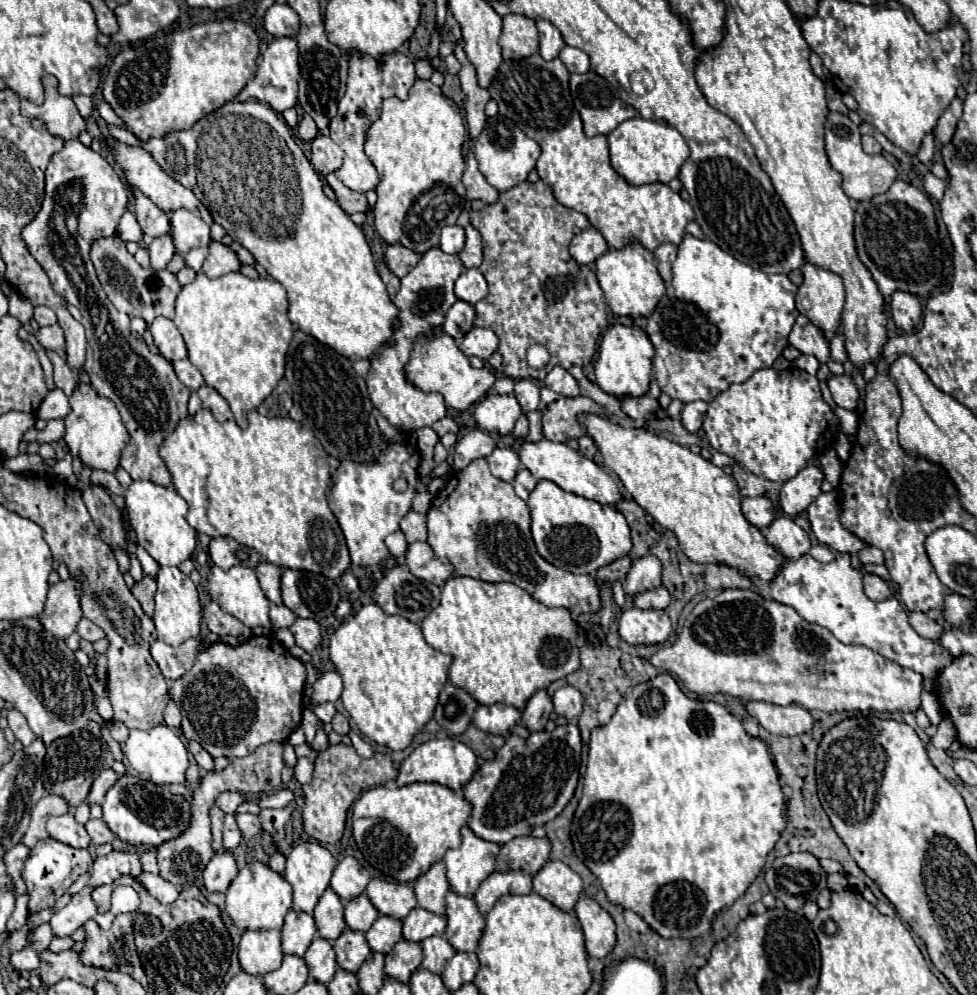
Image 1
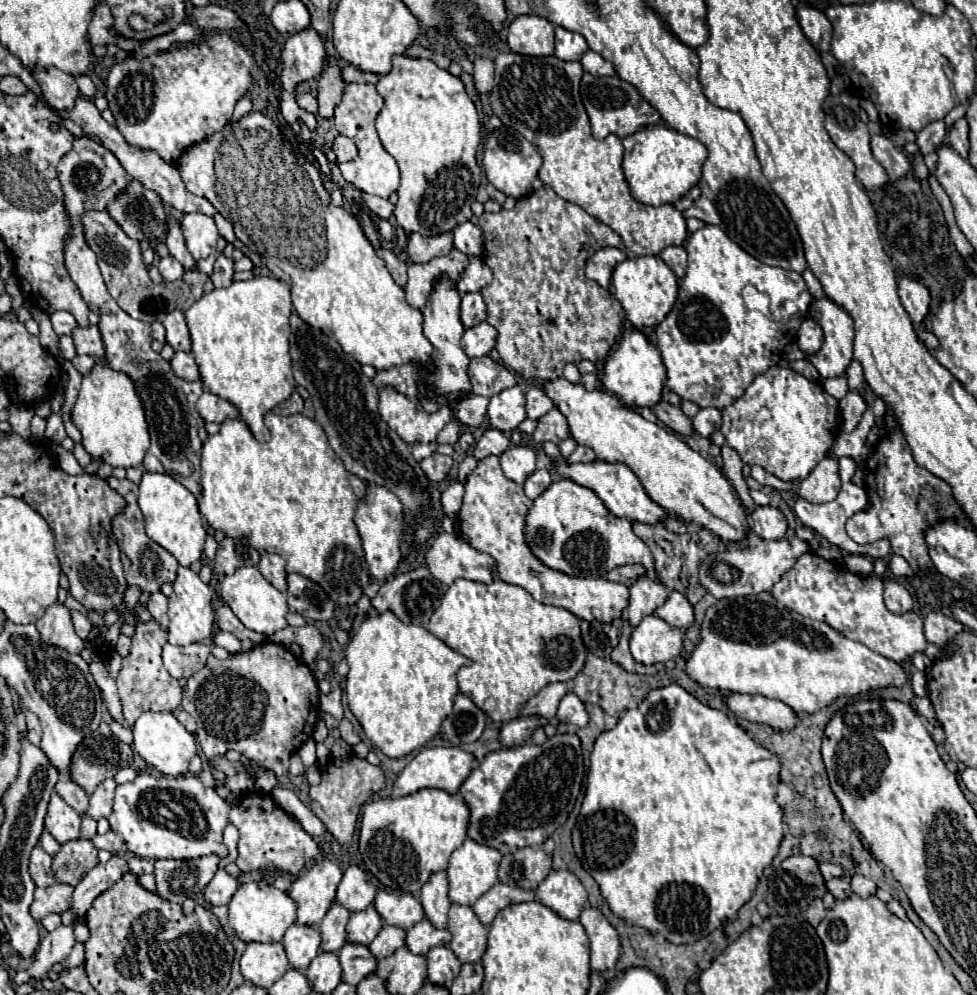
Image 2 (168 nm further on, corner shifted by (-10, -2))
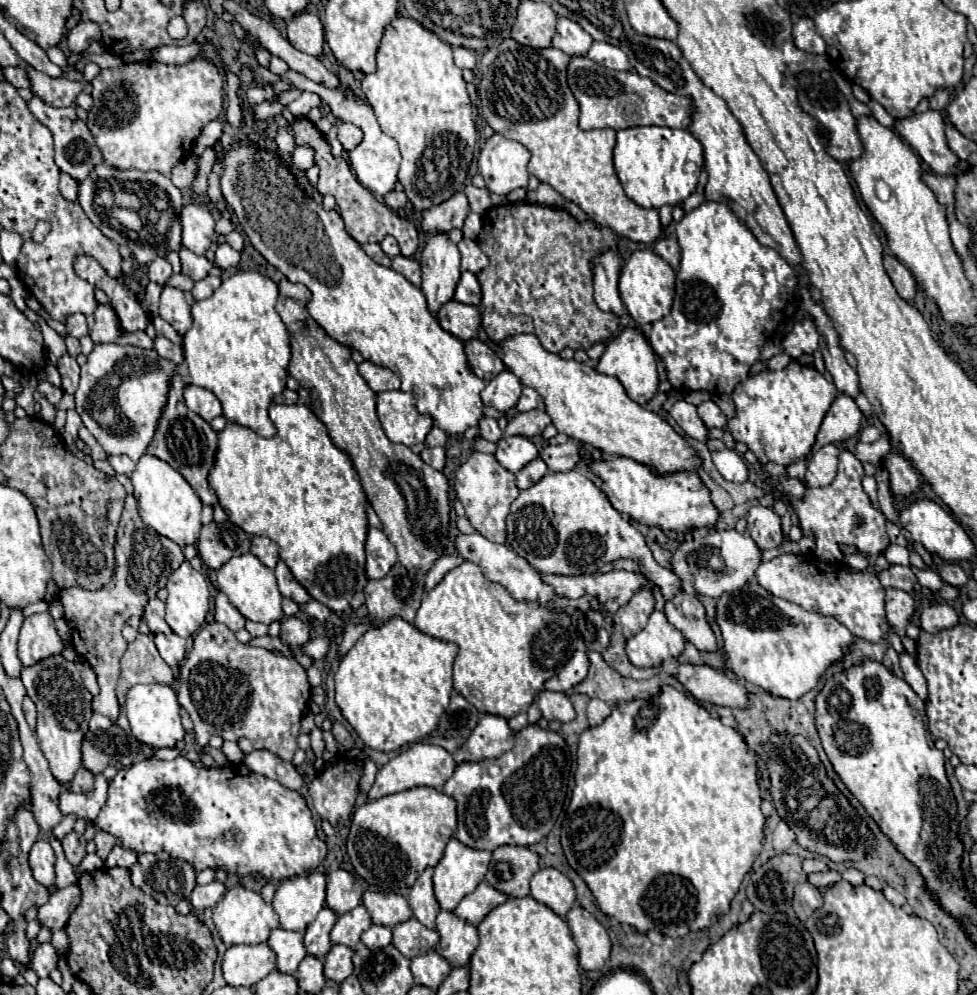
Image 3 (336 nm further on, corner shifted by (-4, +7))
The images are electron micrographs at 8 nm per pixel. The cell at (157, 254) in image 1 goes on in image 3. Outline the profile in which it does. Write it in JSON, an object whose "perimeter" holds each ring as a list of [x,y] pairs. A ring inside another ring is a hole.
{"perimeter":[[[156,258],[150,266],[148,266],[148,278],[158,282],[158,284],[164,284],[172,274],[172,266],[166,258]]]}

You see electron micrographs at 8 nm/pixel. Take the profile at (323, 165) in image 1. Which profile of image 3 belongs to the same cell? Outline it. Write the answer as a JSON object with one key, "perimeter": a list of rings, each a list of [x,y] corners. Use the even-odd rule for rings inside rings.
{"perimeter":[[[338,124],[338,140],[344,150],[354,150],[362,142],[362,130],[354,124]]]}

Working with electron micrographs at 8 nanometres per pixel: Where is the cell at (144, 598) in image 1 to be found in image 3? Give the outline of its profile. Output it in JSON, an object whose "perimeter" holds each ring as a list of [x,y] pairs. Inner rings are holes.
{"perimeter":[[[158,596],[150,598],[150,602],[146,606],[146,612],[144,612],[144,618],[146,618],[152,634],[156,634],[156,632],[170,634],[172,632],[170,626],[166,624],[166,620],[164,620],[164,602]]]}

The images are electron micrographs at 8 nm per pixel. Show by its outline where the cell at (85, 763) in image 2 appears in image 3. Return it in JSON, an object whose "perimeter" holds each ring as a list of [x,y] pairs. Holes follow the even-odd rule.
{"perimeter":[[[118,726],[104,732],[88,730],[82,742],[82,766],[92,774],[100,774],[106,766],[128,768],[150,758],[152,752],[150,746],[144,746],[132,736],[128,738],[128,734]]]}

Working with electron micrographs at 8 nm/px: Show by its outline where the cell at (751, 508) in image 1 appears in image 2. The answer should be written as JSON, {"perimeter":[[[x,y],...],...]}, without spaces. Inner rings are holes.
{"perimeter":[[[770,505],[756,507],[750,517],[752,517],[752,531],[758,537],[772,539],[772,541],[784,539],[788,523],[786,523],[786,517],[780,513],[780,509],[774,509]]]}

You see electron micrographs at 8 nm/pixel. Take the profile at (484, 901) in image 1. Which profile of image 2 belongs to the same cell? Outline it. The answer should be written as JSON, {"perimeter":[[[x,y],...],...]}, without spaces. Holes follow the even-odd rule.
{"perimeter":[[[496,883],[488,893],[484,893],[472,905],[472,909],[478,915],[480,923],[484,927],[490,927],[490,923],[494,921],[494,917],[500,909],[504,909],[512,903],[524,903],[524,901],[534,901],[534,893],[518,889],[518,887],[508,887],[504,883]]]}

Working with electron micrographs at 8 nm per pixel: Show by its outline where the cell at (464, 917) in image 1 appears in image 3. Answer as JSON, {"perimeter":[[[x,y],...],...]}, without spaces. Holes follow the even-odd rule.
{"perimeter":[[[440,910],[436,918],[436,930],[440,934],[438,952],[452,966],[466,966],[472,952],[478,946],[478,930],[470,922],[458,918],[454,912]]]}

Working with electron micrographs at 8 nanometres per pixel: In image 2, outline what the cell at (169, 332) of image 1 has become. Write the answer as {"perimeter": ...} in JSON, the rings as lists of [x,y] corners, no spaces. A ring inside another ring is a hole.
{"perimeter":[[[170,311],[162,321],[166,327],[166,341],[172,345],[174,351],[190,353],[190,333],[186,327],[186,319],[182,311]]]}

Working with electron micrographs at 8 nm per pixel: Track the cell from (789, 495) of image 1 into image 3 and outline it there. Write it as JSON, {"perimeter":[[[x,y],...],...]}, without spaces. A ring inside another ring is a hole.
{"perimeter":[[[834,444],[822,446],[808,462],[804,484],[812,488],[828,486],[836,476],[836,466],[838,466],[838,448]]]}

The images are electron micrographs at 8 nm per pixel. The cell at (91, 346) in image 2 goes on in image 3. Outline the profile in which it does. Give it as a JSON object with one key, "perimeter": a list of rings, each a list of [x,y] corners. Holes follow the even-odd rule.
{"perimeter":[[[102,304],[94,310],[94,314],[86,316],[88,320],[88,336],[94,344],[100,342],[116,342],[120,330],[116,330],[116,314],[112,314],[112,306]]]}

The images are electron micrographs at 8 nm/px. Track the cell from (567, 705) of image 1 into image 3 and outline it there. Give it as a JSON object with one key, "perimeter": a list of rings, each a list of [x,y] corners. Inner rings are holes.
{"perimeter":[[[542,690],[538,694],[538,706],[540,706],[542,716],[546,720],[572,722],[576,718],[576,710],[574,710],[570,698],[564,692],[548,692],[548,690]]]}

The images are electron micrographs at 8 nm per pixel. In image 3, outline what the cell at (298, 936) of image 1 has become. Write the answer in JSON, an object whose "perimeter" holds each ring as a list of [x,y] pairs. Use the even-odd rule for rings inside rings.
{"perimeter":[[[276,928],[268,938],[270,948],[276,952],[276,968],[286,974],[294,974],[296,966],[306,956],[304,932],[292,932],[284,928]]]}

